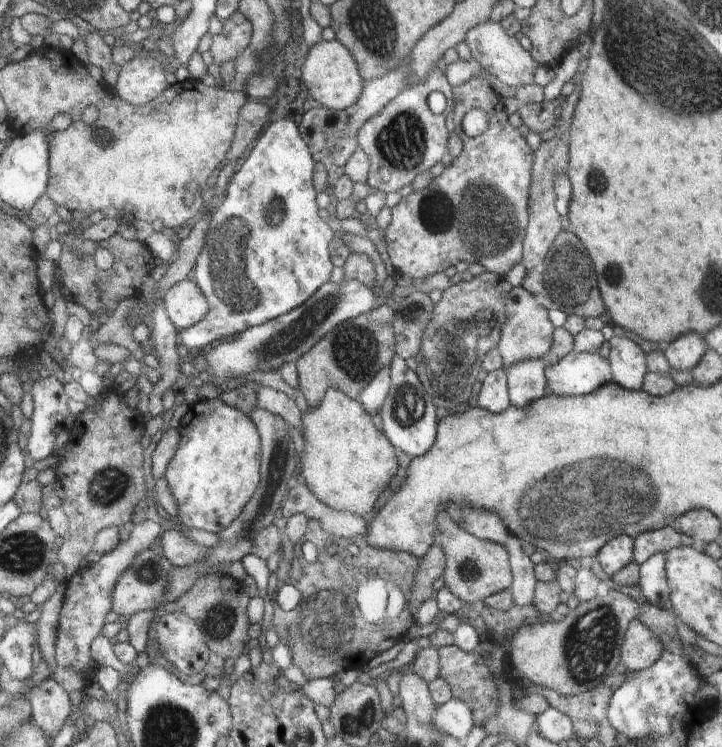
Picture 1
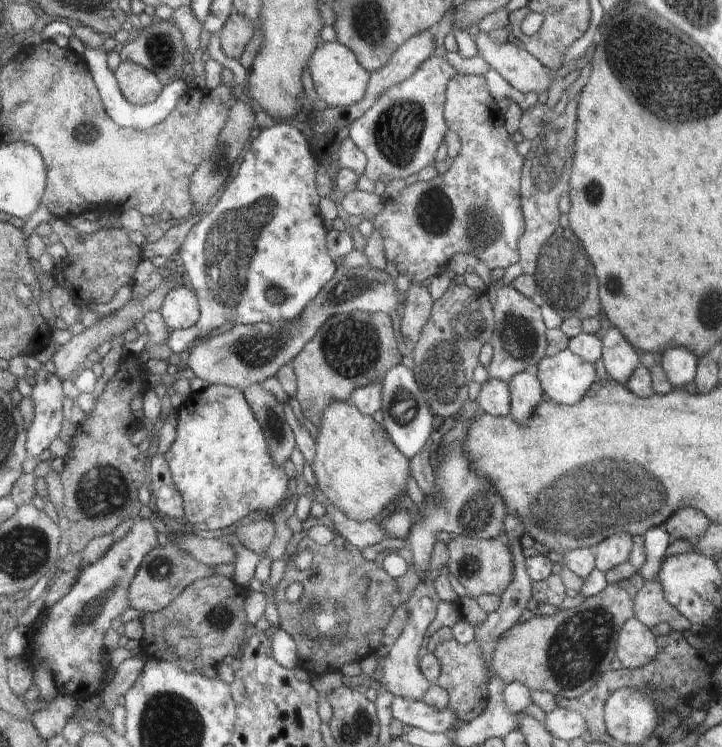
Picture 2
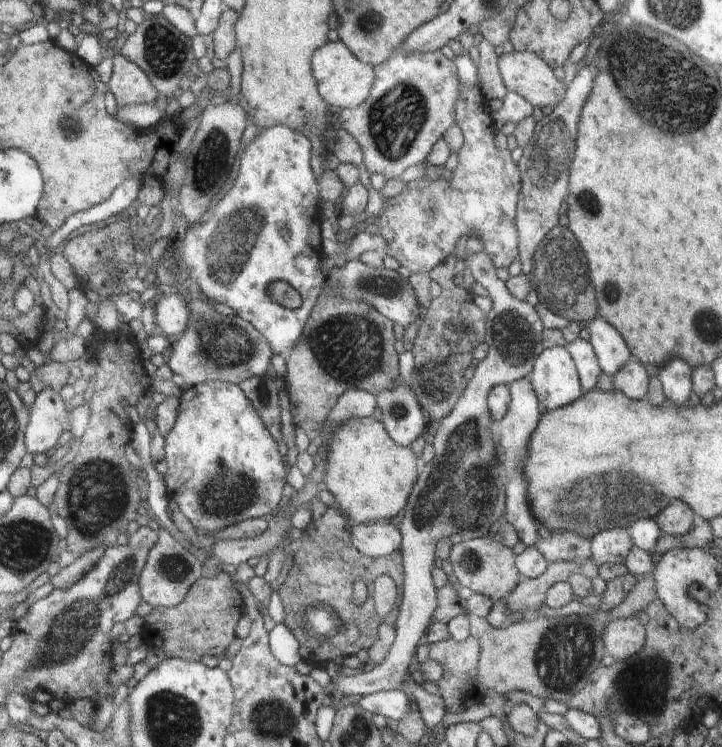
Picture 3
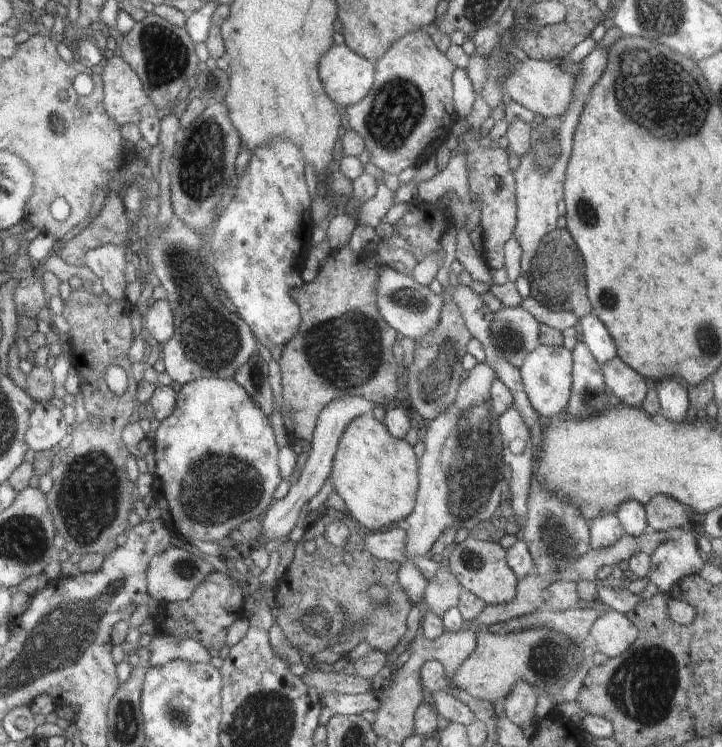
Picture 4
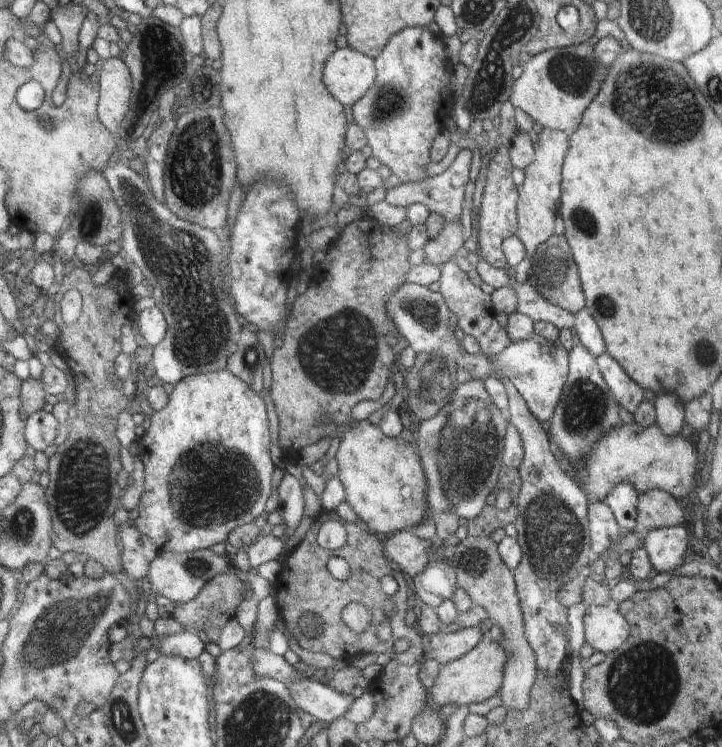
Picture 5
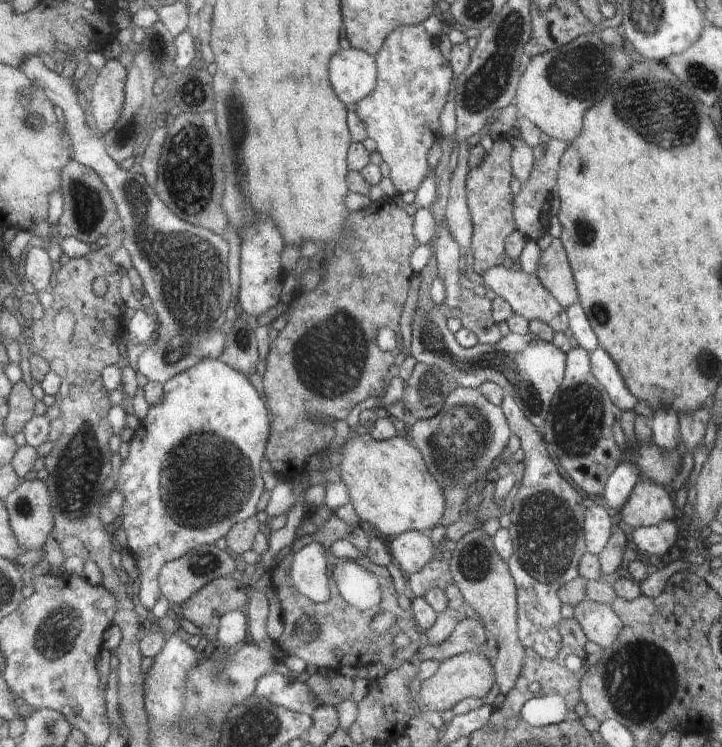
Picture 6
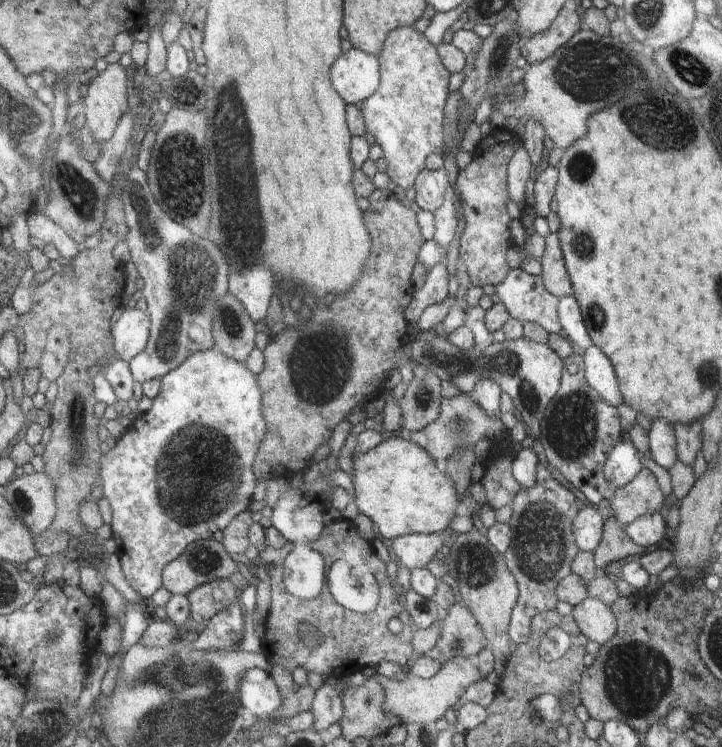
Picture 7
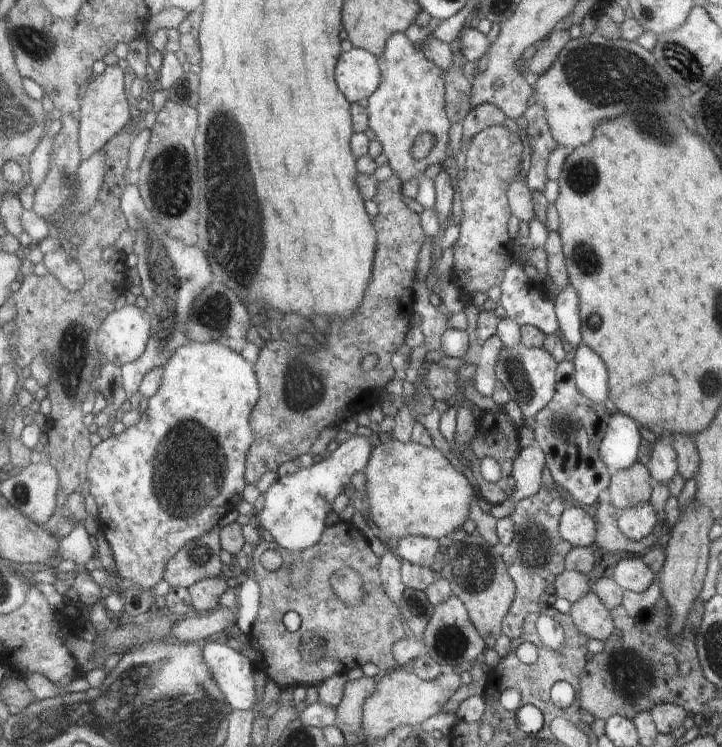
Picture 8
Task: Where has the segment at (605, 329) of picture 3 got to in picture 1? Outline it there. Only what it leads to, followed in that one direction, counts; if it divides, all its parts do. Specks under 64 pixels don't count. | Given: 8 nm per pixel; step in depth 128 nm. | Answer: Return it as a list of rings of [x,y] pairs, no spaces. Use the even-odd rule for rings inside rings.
[[[614,335],[610,340],[609,361],[613,380],[631,391],[641,390],[648,372],[647,356],[640,346],[624,336]]]

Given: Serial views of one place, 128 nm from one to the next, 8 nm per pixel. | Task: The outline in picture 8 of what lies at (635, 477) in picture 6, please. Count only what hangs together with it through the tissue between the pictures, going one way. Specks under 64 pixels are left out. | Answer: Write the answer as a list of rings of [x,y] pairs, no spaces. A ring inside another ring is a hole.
[[[620,412],[614,413],[600,441],[599,457],[611,472],[629,469],[638,461],[641,439],[635,420]]]

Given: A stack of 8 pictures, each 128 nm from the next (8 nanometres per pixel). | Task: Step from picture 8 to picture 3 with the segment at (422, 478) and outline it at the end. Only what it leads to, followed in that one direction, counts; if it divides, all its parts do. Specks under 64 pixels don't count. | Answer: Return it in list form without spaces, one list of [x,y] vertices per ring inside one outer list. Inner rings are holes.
[[[354,417],[346,420],[342,426],[332,430],[328,440],[328,456],[326,456],[326,480],[324,488],[328,489],[341,511],[357,524],[372,524],[384,518],[396,518],[396,514],[404,508],[408,494],[418,478],[416,456],[410,447],[398,445],[389,436],[385,426],[373,417]]]

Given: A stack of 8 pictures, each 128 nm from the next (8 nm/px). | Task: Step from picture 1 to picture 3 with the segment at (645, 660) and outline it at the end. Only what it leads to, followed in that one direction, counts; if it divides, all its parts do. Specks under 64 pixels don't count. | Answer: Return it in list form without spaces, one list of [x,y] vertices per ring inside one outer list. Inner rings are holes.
[[[635,617],[614,619],[606,624],[601,641],[608,655],[616,661],[630,659],[645,647],[645,626]]]

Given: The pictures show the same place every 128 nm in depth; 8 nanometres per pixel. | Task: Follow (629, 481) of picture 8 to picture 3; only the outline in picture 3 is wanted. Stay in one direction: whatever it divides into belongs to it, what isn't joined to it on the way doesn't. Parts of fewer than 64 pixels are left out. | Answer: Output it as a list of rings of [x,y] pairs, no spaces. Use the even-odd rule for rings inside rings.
[[[675,499],[654,516],[654,522],[661,533],[680,537],[692,528],[692,518],[695,517],[690,506]]]

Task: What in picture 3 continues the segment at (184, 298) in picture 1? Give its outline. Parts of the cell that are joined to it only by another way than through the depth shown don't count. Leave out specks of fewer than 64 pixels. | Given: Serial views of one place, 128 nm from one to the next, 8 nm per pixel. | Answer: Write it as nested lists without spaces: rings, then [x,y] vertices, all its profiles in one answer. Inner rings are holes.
[[[173,291],[162,292],[155,303],[156,330],[173,340],[186,328],[188,306],[182,295]]]

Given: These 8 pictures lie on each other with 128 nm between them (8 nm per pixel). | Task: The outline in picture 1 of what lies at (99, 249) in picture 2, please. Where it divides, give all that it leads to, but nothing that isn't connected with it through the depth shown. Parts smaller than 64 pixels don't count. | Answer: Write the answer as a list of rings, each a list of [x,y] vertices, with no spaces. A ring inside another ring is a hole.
[[[80,229],[66,235],[57,236],[62,252],[56,262],[54,284],[58,285],[64,296],[71,302],[89,306],[89,311],[94,317],[99,314],[99,298],[110,298],[122,294],[124,298],[140,297],[140,285],[144,276],[151,274],[156,267],[154,255],[145,243],[124,239],[120,233],[114,233],[103,241],[91,241],[82,237]],[[107,248],[114,255],[111,269],[102,270],[96,266],[93,254],[96,249]]]

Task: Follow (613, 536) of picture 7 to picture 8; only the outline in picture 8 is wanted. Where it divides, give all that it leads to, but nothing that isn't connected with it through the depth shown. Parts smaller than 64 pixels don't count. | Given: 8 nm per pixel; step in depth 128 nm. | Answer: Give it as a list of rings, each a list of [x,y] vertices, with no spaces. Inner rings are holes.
[[[602,498],[596,505],[594,517],[596,532],[595,547],[603,548],[607,552],[630,552],[630,554],[644,554],[657,546],[658,536],[647,536],[644,540],[635,541],[624,536],[617,525],[615,506]]]

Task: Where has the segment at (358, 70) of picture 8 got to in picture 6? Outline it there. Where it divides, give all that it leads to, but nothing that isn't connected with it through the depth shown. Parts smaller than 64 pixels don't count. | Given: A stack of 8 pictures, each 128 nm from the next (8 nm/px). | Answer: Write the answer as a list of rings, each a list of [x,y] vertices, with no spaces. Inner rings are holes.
[[[346,48],[334,56],[334,64],[330,64],[330,80],[334,80],[334,92],[346,100],[346,104],[358,103],[372,94],[377,88],[377,60],[368,53],[356,48]]]

